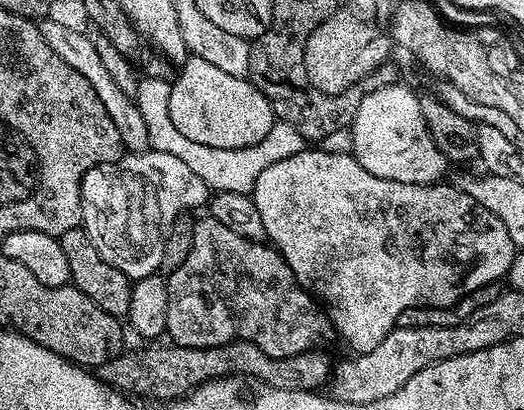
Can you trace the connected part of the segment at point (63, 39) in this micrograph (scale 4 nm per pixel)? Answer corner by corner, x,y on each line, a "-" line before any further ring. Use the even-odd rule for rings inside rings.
46,18
38,21
38,25
41,30
41,38
45,38
46,44
53,49
53,54
57,54
57,58
63,59
64,62
69,62
69,66
73,66
73,70
77,70
77,74
89,78
89,86
93,86
93,90
97,90
97,98
101,98
105,110
109,110
109,118
113,118
113,126
117,126
117,134
121,134
124,149
128,153
148,151
150,140
149,130
145,128
145,118
141,116
141,110
134,99
124,94
117,86
117,82
113,82
113,78
105,70
105,65
97,55
94,39
87,32
68,30
58,22

